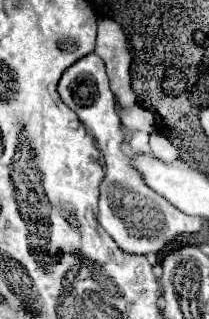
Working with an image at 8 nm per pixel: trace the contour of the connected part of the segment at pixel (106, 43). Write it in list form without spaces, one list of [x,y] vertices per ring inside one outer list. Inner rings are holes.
[[[98,19],[96,55],[100,55],[106,63],[106,71],[110,77],[110,89],[118,99],[120,107],[132,107],[136,105],[136,95],[130,87],[130,51],[128,51],[128,39],[124,35],[124,29],[108,19]]]

